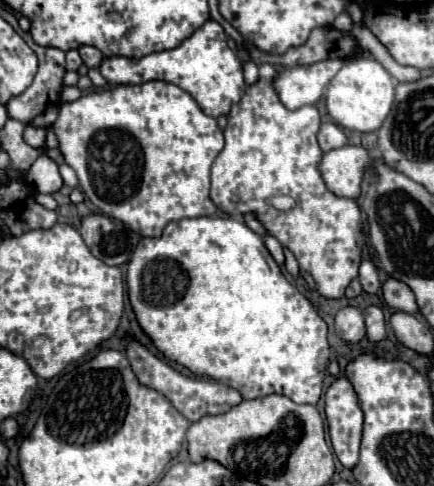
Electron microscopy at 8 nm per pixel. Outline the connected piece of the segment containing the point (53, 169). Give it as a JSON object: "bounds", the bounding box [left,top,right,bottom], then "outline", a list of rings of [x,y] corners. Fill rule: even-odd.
{"bounds":[27,155,63,193],"outline":[[[41,155],[29,169],[27,173],[27,181],[39,191],[39,193],[55,193],[63,187],[63,179],[59,175],[59,167],[57,163],[47,157]]]}

